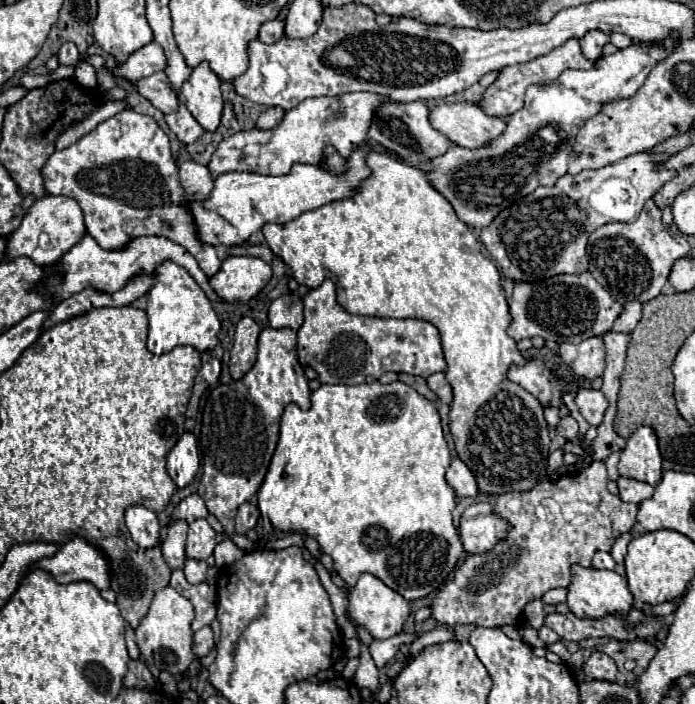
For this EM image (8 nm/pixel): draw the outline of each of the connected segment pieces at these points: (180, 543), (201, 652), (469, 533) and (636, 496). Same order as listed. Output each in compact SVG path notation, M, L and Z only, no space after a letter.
M174 519L168 527L168 537L162 543L162 555L172 569L184 567L184 561L186 561L186 553L184 553L186 533L188 533L188 523L184 519Z
M202 627L200 631L194 633L194 645L192 651L196 653L196 657L206 657L214 647L214 635L210 627Z
M490 503L468 505L460 517L460 539L466 553L482 555L508 535L508 521L492 511Z
M618 477L618 495L622 501L626 503L642 503L646 499L652 497L654 487L636 479L628 479L628 477Z

